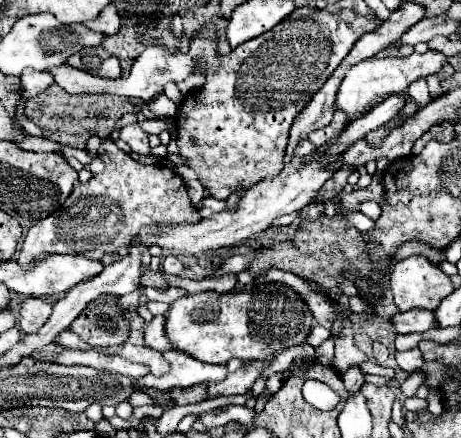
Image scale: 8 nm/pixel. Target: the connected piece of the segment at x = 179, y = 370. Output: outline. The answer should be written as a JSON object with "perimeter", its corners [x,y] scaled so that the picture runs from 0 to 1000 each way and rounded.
{"perimeter":[[[354,801],[351,808],[367,824],[371,849],[349,861],[328,861],[323,854],[297,863],[297,884],[360,890],[375,884],[414,884],[449,870],[484,870],[484,861],[492,861],[492,836],[436,829],[410,811],[380,801]]]}

